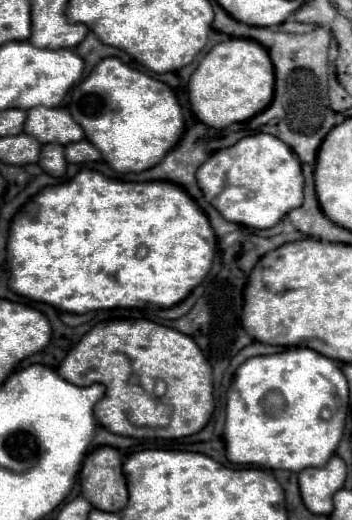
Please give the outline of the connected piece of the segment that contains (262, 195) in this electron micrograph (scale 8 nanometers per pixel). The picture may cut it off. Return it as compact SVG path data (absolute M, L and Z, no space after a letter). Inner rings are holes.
M257 133L243 137L239 143L227 149L219 149L209 155L209 159L197 169L197 183L205 195L205 199L227 219L251 229L269 229L281 221L289 213L289 209L295 209L303 201L303 173L301 173L301 161L297 161L293 149L285 145L281 139Z

